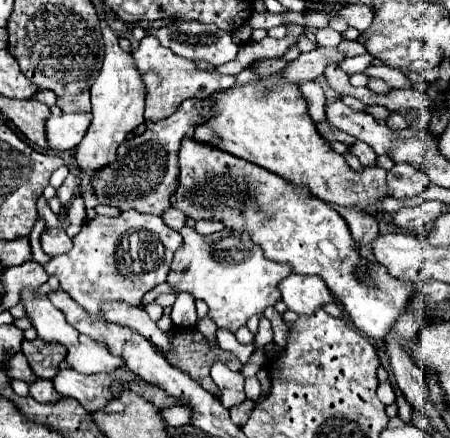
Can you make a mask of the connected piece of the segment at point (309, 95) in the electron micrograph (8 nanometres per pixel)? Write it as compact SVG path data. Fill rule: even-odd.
M307 80L303 82L301 86L301 92L303 92L303 98L307 100L309 104L309 116L315 120L315 122L325 122L325 112L323 112L323 100L325 100L325 94L323 94L323 88L315 82L315 80Z

